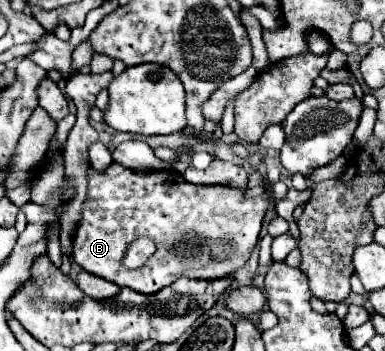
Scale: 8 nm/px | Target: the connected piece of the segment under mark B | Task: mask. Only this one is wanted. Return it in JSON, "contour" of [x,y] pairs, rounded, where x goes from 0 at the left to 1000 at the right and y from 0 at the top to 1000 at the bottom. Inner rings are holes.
{"contour":[[[291,462],[270,490],[249,490],[239,473],[223,484],[229,558],[213,575],[213,621],[187,672],[187,741],[223,775],[275,792],[306,815],[343,821],[369,838],[400,838],[447,809],[468,786],[556,798],[613,781],[649,735],[681,650],[681,627],[701,587],[701,553],[681,547],[665,564],[639,564],[639,536],[603,536],[577,524],[494,524],[457,501],[452,484],[343,484],[306,462]],[[358,678],[390,678],[405,695],[395,735],[364,764],[327,764],[322,724],[332,695]]]}

